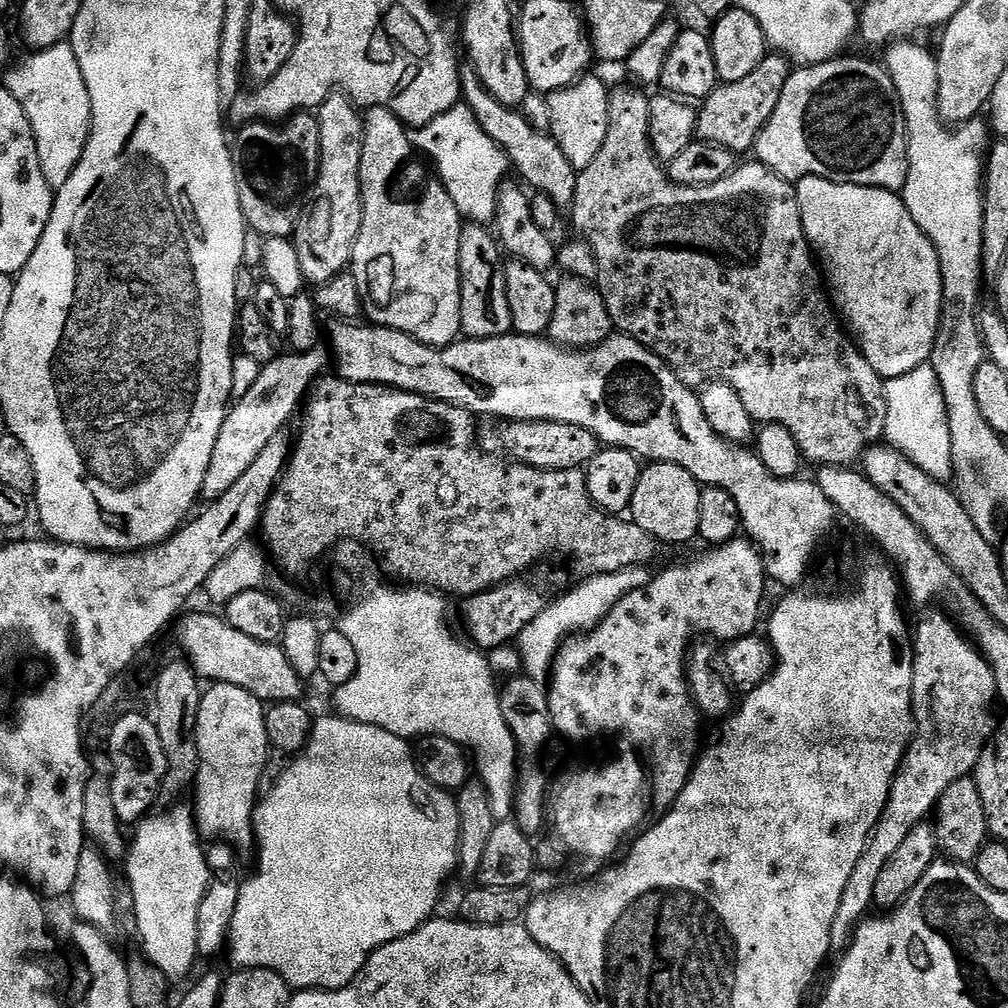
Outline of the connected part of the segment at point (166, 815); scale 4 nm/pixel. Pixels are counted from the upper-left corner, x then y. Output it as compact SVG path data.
M191 807L160 812L157 816L150 815L145 815L135 825L136 833L130 836L130 843L126 848L124 872L128 875L128 892L132 895L132 912L136 915L136 932L140 935L143 959L172 981L186 975L191 970L192 963L198 960L198 906L210 883L210 869L204 857L206 848Z

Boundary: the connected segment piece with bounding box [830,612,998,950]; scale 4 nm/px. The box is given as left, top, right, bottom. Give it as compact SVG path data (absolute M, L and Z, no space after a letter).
M928 612L917 624L915 621L912 641L912 706L919 713L918 723L914 728L912 742L908 745L904 757L900 759L900 768L892 777L888 801L878 818L876 829L869 836L862 858L858 858L846 882L846 890L842 890L842 902L838 906L838 914L834 914L832 923L830 944L833 949L843 949L856 925L865 917L864 911L870 908L874 898L874 882L878 882L878 874L882 866L886 866L886 862L890 860L890 854L898 850L902 838L906 838L910 829L933 815L936 803L955 780L973 775L978 758L987 747L988 741L992 739L993 731L998 724L998 697L992 668L980 649L962 631L961 625L957 621L956 624L944 612Z

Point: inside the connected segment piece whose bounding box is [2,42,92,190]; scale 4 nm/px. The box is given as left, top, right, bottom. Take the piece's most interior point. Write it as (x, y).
(51, 89)

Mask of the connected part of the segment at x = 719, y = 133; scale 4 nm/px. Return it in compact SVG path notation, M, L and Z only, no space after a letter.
M769 54L746 78L729 84L717 83L714 91L705 98L698 108L696 135L703 143L717 144L734 154L751 153L756 146L758 134L770 122L778 98L782 98L784 83L790 75L790 61L787 56Z

